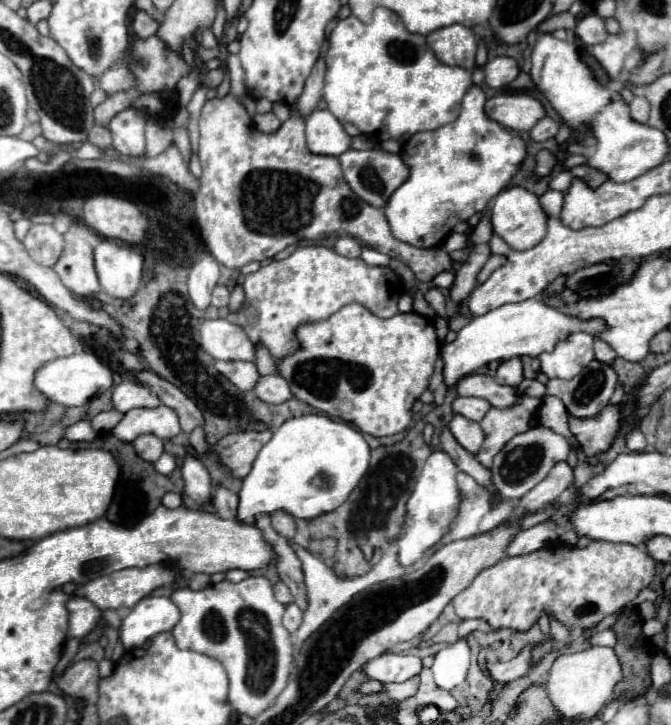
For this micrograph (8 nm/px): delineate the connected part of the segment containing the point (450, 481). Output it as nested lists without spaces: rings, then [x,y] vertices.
[[[435,450],[427,458],[423,472],[417,480],[417,486],[407,502],[407,514],[411,516],[413,524],[407,528],[407,534],[397,540],[399,560],[403,566],[417,562],[423,556],[423,552],[427,548],[431,548],[433,544],[437,544],[441,540],[441,536],[449,530],[449,526],[455,522],[455,518],[459,514],[459,502],[461,502],[461,494],[459,494],[457,482],[455,482],[457,472],[459,472],[459,468],[455,466],[455,462],[451,462],[451,456],[443,450]]]

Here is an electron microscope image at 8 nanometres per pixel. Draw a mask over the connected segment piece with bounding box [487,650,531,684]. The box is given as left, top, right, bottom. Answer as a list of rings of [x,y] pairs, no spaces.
[[[525,650],[521,656],[517,656],[513,662],[507,662],[507,664],[489,664],[489,674],[493,676],[495,682],[499,684],[509,684],[513,682],[515,678],[523,676],[525,670],[527,670],[527,658],[529,658],[529,652],[531,650]]]

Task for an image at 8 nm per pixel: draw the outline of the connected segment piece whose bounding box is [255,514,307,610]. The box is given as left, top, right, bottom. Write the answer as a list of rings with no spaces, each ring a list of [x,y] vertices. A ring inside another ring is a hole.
[[[257,514],[255,516],[255,526],[261,530],[263,540],[273,548],[275,554],[275,568],[281,580],[289,586],[295,604],[305,610],[307,608],[307,594],[305,594],[305,584],[303,584],[303,570],[301,570],[301,560],[289,546],[289,542],[279,536],[273,526],[271,526],[271,516],[269,514]]]

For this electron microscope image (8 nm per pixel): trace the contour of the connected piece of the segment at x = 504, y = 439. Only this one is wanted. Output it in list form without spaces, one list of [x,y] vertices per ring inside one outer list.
[[[521,394],[519,402],[515,406],[503,408],[489,408],[485,418],[481,420],[481,428],[485,432],[485,442],[475,454],[475,458],[485,466],[491,468],[493,456],[517,434],[525,432],[529,428],[529,422],[537,418],[541,400],[531,398],[527,394]]]

